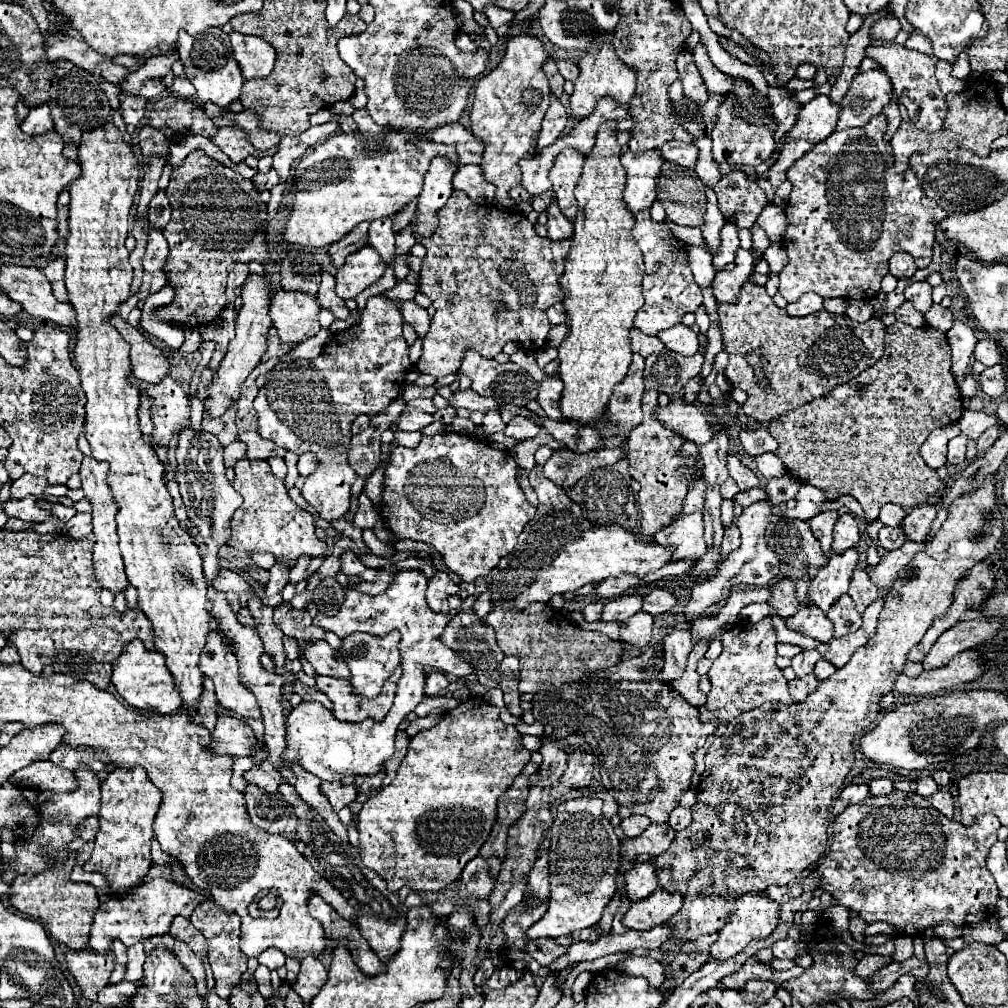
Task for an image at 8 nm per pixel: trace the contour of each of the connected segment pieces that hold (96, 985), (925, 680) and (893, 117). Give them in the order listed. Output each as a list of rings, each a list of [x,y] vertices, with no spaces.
[[[69,950],[65,954],[67,968],[75,976],[83,996],[87,1000],[97,1000],[97,992],[109,984],[109,976],[113,970],[113,952],[107,954],[91,954],[85,950]]]
[[[969,650],[969,652],[957,654],[947,666],[939,670],[923,670],[915,678],[899,674],[899,678],[895,680],[895,690],[899,690],[901,694],[913,694],[913,696],[937,694],[939,690],[949,690],[949,688],[955,688],[957,684],[975,680],[981,676],[981,672],[983,672],[983,666],[979,662],[979,656]]]
[[[891,102],[891,104],[887,104],[887,106],[885,106],[881,112],[887,116],[887,132],[885,132],[883,140],[885,140],[885,142],[889,142],[889,140],[891,140],[891,136],[897,132],[899,124],[901,124],[899,104],[897,104],[897,102]]]

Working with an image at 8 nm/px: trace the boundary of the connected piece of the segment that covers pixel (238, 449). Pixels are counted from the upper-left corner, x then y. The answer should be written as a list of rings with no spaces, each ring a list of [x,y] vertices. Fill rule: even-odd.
[[[235,440],[231,446],[225,448],[225,466],[235,466],[241,458],[245,458],[247,448],[243,446],[243,442]]]

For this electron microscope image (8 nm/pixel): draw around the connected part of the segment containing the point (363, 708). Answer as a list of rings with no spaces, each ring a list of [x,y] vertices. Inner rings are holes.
[[[319,676],[317,678],[317,690],[323,690],[329,700],[335,704],[333,714],[337,720],[345,722],[361,722],[363,718],[375,718],[383,720],[393,704],[393,696],[397,690],[397,684],[387,680],[383,684],[383,690],[377,698],[355,698],[351,692],[351,686],[347,680],[333,678],[333,676]]]

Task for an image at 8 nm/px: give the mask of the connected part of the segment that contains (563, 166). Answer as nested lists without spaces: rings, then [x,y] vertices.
[[[567,148],[555,158],[555,164],[549,172],[555,196],[559,200],[559,208],[571,220],[575,220],[575,212],[577,212],[577,200],[573,190],[581,178],[583,164],[585,164],[585,156],[573,148]]]

